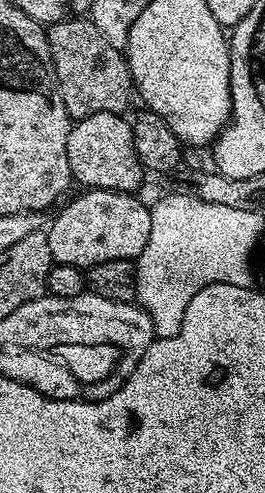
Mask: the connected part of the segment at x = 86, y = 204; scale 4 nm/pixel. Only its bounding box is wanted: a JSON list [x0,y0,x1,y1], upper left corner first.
[46,189,152,271]

